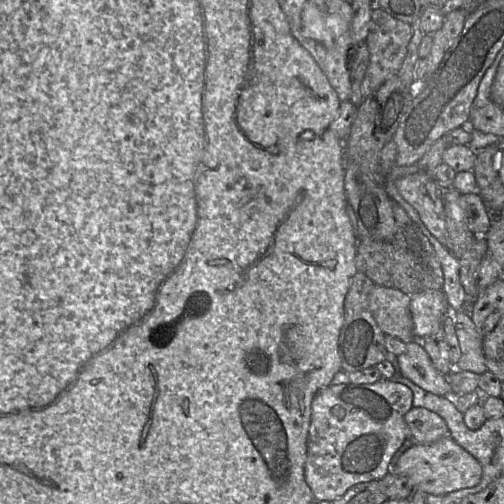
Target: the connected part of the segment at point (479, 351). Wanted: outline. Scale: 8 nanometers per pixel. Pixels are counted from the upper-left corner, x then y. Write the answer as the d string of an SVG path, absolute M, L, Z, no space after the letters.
M467 309L454 314L454 327L460 347L460 359L455 370L470 371L482 375L487 371L483 352L482 338L477 332Z

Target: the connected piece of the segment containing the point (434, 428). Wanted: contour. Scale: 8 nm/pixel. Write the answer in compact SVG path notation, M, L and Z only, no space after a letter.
M412 407L404 420L411 445L429 445L451 436L444 419L426 408Z

